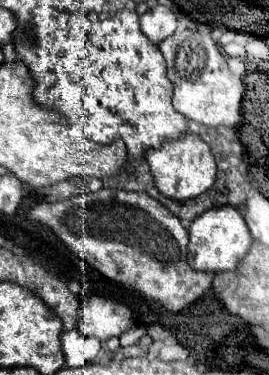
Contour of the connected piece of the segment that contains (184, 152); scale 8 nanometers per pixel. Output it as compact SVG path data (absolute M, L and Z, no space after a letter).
M188 133L186 137L182 137L182 141L168 141L168 145L152 149L146 161L150 165L156 189L176 203L186 203L206 193L216 181L216 163L210 153L210 147L196 133Z

